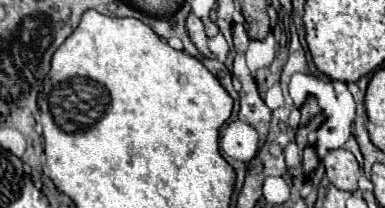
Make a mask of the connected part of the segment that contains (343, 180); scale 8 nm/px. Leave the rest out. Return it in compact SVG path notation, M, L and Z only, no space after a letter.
M346 148L332 150L324 158L324 166L326 166L328 180L338 190L346 190L346 192L358 190L358 180L362 176L362 172L360 172L360 166L358 166L358 162L350 150L346 150Z

